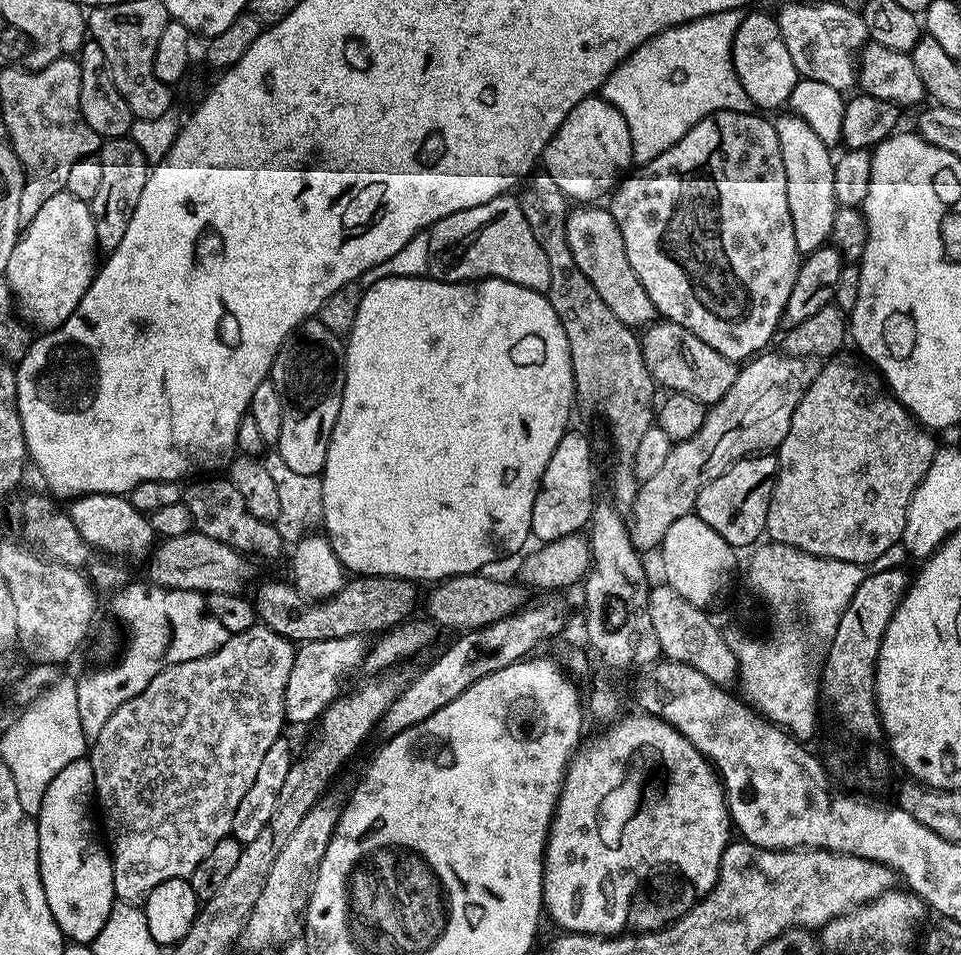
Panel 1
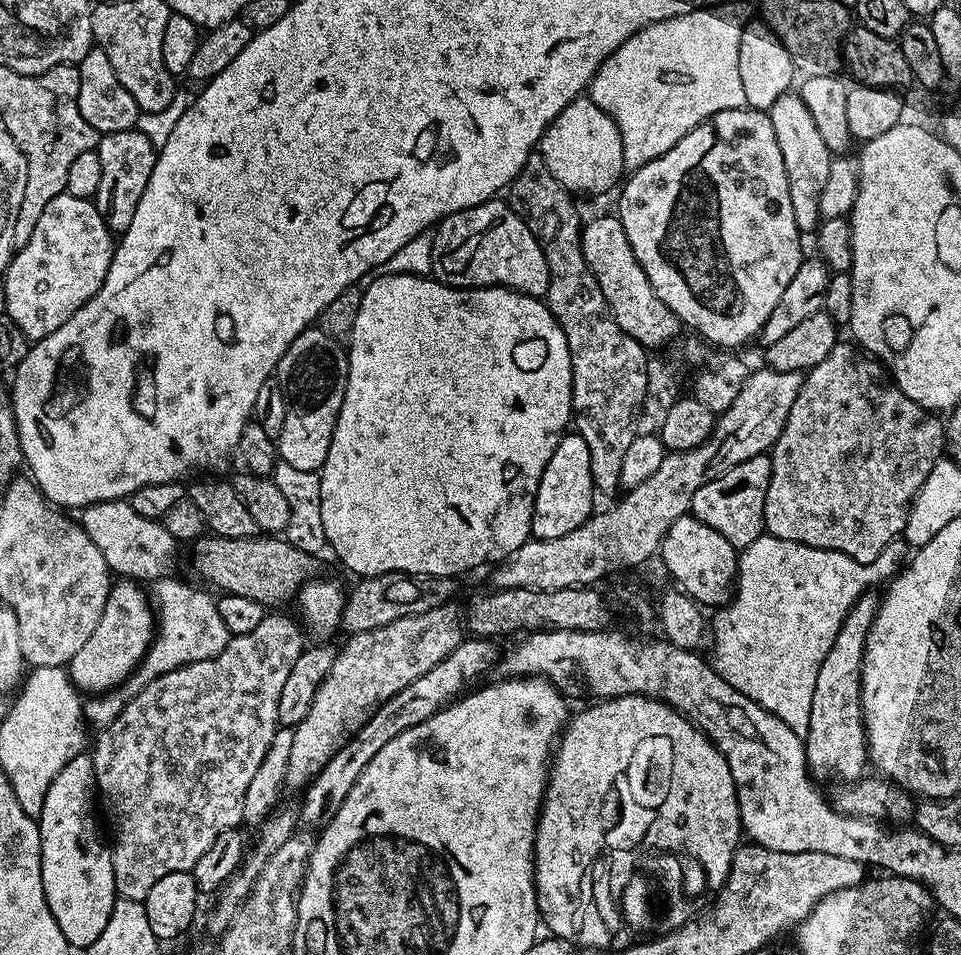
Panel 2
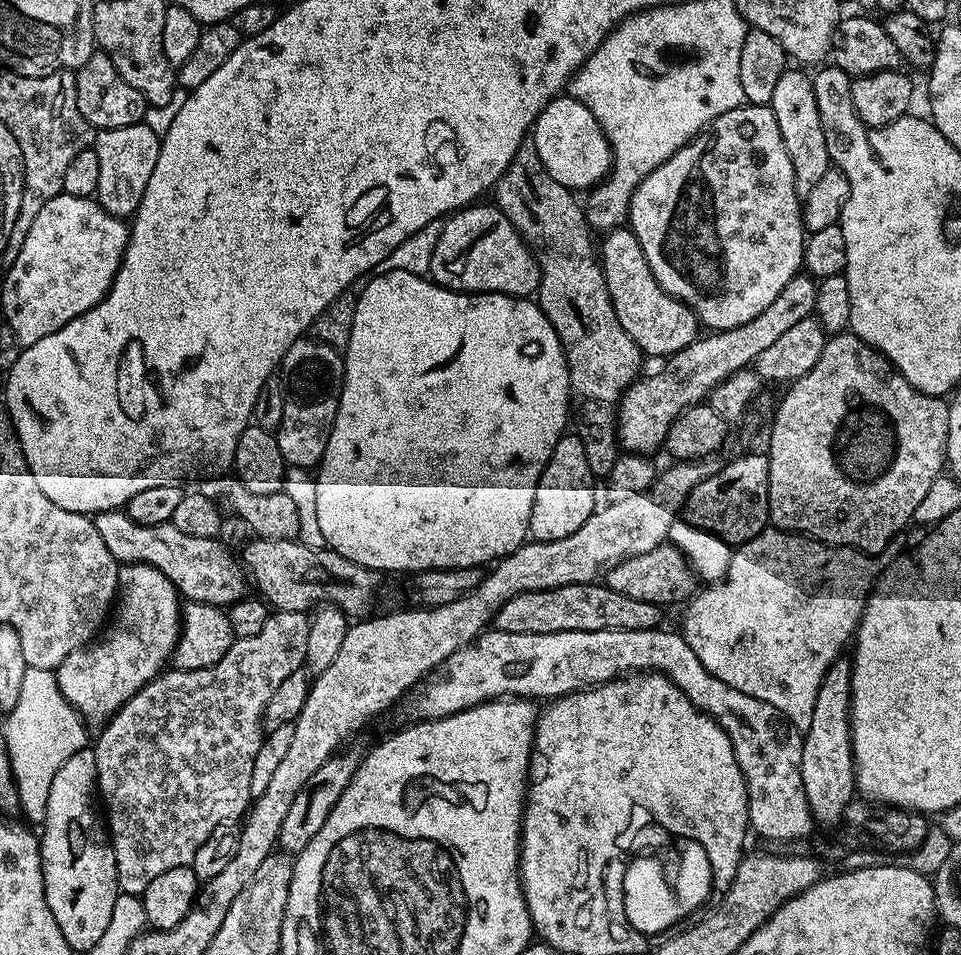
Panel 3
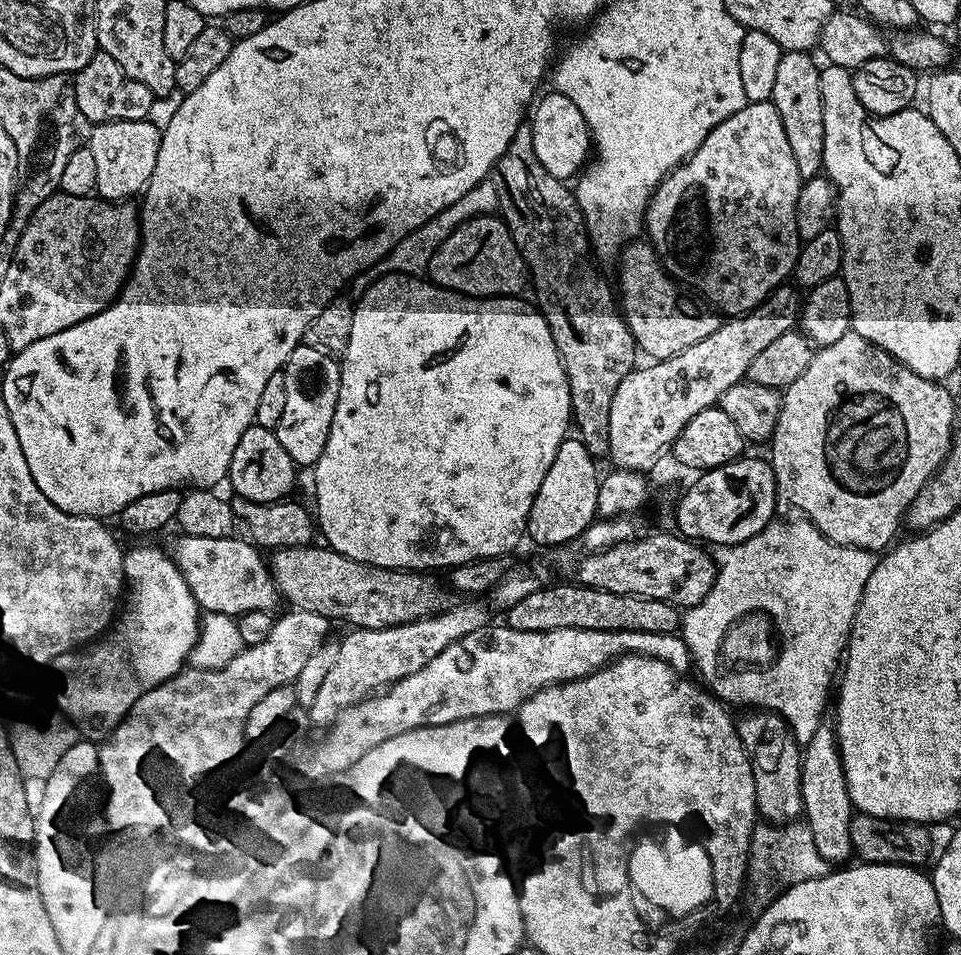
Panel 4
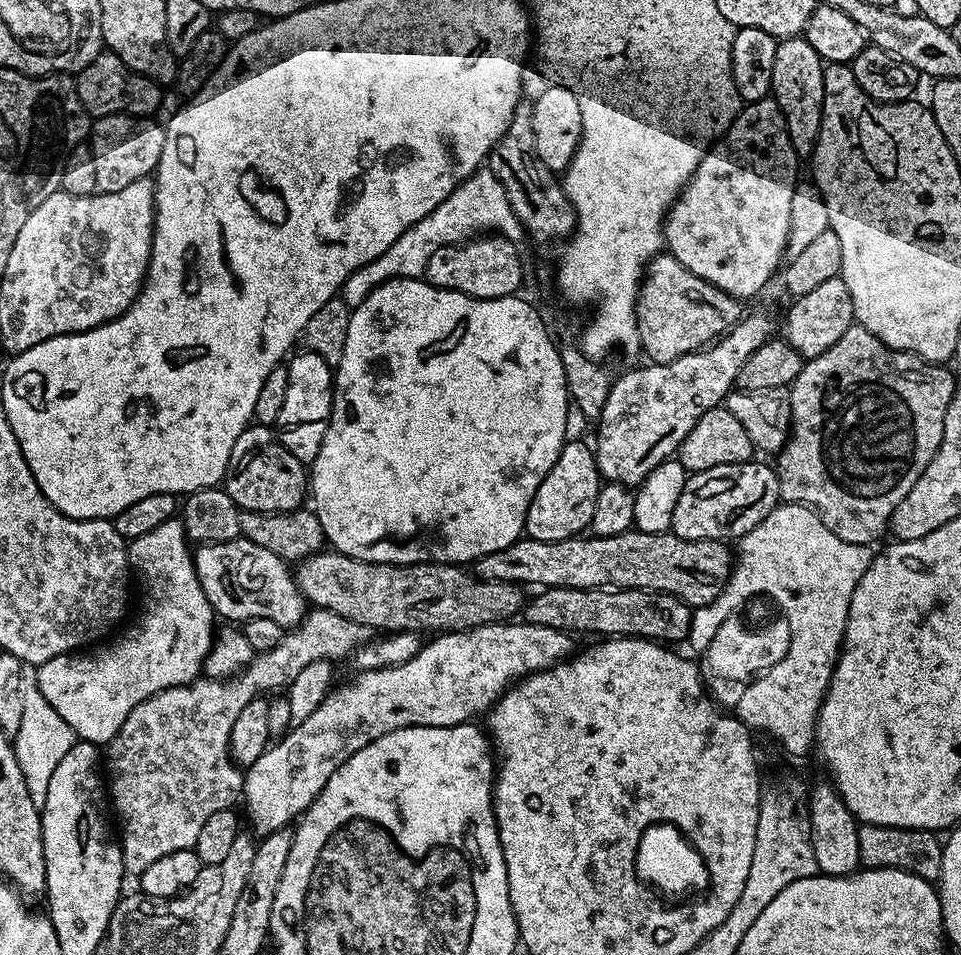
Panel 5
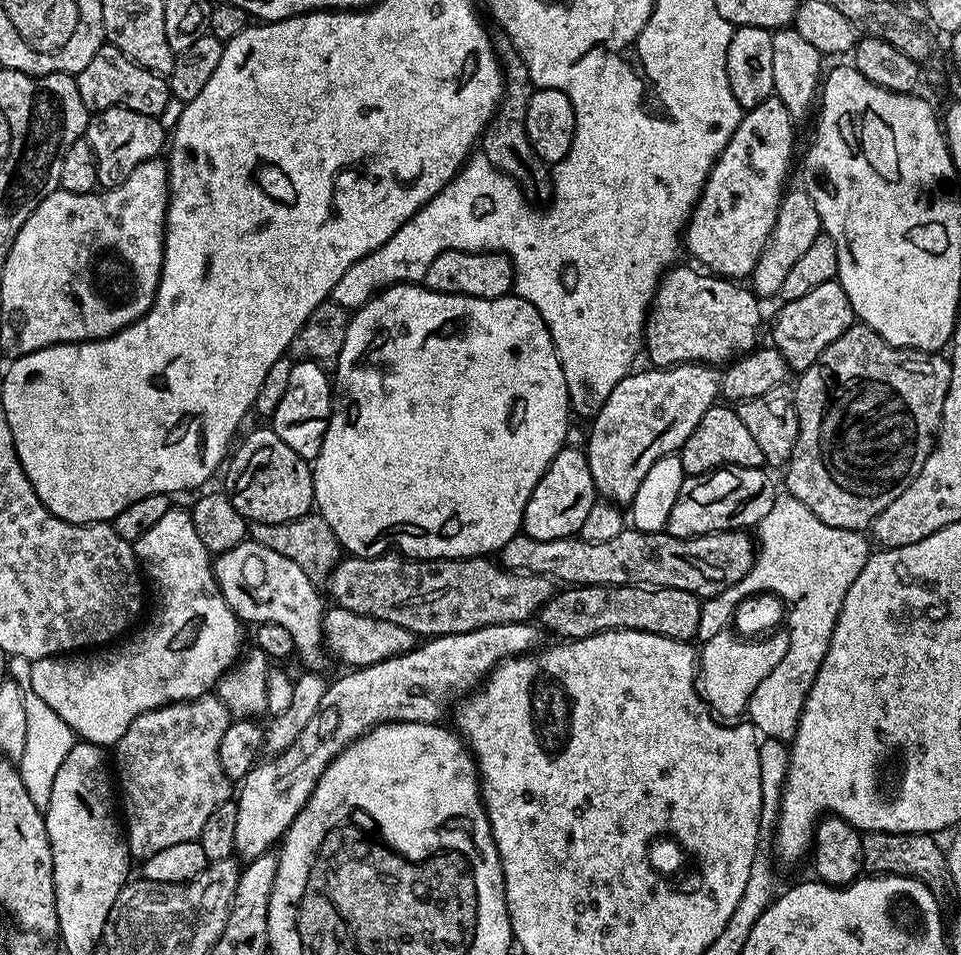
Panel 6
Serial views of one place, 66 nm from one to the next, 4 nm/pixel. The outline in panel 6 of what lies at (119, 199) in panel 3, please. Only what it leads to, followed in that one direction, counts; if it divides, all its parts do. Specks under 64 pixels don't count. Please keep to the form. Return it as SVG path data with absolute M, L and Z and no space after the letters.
M107 108L89 119L86 139L94 150L98 166L96 182L101 189L116 188L130 174L130 170L134 170L134 166L142 166L142 162L157 159L165 151L166 128L164 132L160 123L157 117L125 108Z

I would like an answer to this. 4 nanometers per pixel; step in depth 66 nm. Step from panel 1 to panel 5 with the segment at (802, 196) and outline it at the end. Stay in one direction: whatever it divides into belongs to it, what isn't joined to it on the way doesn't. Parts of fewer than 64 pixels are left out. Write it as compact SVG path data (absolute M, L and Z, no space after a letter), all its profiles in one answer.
M803 35L791 36L788 40L777 43L774 50L774 70L772 71L771 99L782 110L786 118L786 130L790 134L790 146L794 146L797 157L808 158L816 151L816 140L820 137L820 123L822 122L822 110L824 109L824 70L825 61L820 59L818 50L810 46L810 42Z

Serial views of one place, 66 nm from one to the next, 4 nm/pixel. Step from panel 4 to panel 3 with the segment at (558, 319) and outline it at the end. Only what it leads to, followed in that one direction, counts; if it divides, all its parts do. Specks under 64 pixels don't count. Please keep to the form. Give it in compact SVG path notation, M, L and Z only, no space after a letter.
M530 142L518 146L510 166L506 166L496 183L494 195L495 207L504 211L506 218L510 218L512 225L520 231L520 237L536 253L536 260L540 264L538 303L550 326L554 326L560 344L564 347L564 360L568 363L568 391L574 424L576 420L574 432L584 443L586 462L593 477L607 478L610 470L614 470L614 462L622 455L616 435L620 400L625 390L641 375L642 353L634 338L622 330L618 314L614 314L614 306L606 290L604 270L598 259L598 248L594 240L592 244L593 229L582 204L580 208L579 202L572 197L575 196L573 189L562 186L562 182L554 182L554 178L546 174L546 166L542 166L542 158L538 158L538 150Z

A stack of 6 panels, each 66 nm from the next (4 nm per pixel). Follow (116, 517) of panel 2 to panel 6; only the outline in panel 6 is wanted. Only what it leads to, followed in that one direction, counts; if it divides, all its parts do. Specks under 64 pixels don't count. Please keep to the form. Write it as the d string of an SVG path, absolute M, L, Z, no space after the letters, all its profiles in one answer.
M246 538L241 544L234 546L234 550L221 552L213 559L212 573L220 591L220 597L224 599L226 606L230 606L230 610L234 610L234 614L241 622L248 623L249 620L252 626L268 623L282 626L291 635L295 655L300 656L301 662L304 663L303 667L318 673L325 671L324 613L326 604L320 601L320 592L316 589L319 588L317 581L311 580L306 574L306 570L302 570L302 566L298 566L298 562L290 562L290 558L270 550L270 546L262 546L258 542Z

